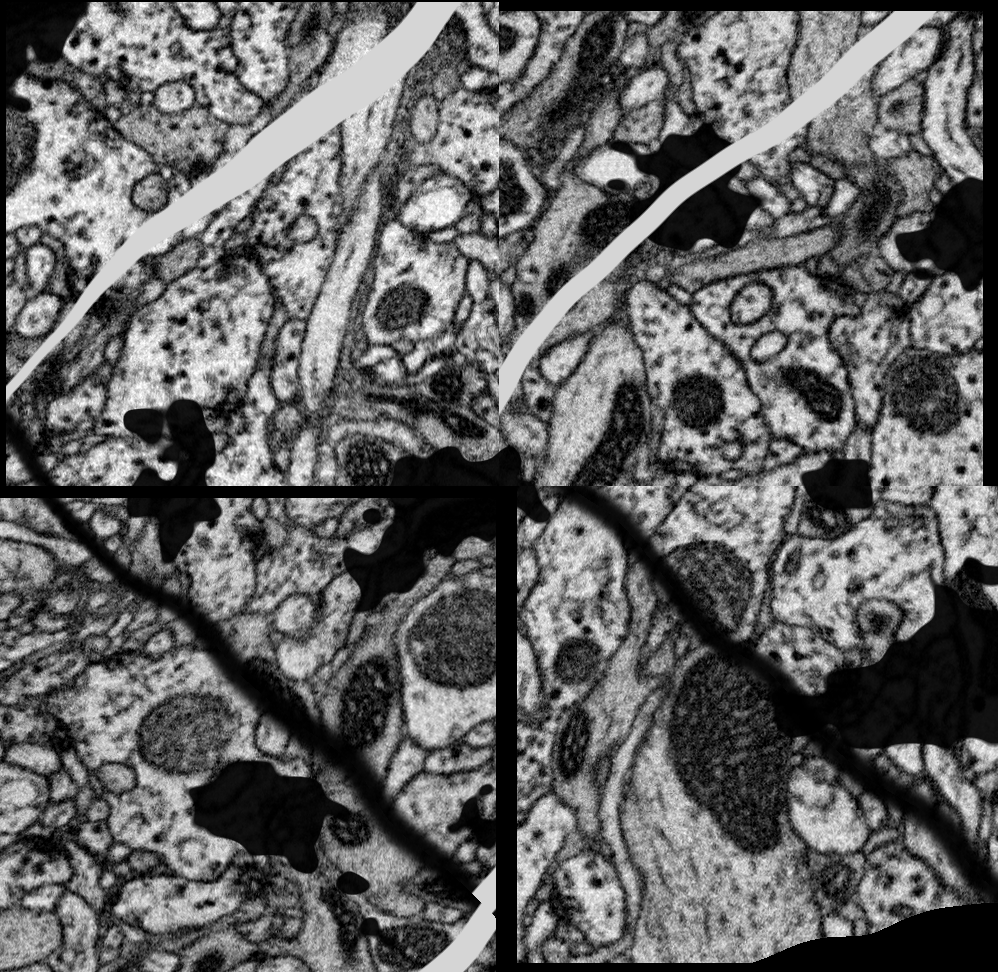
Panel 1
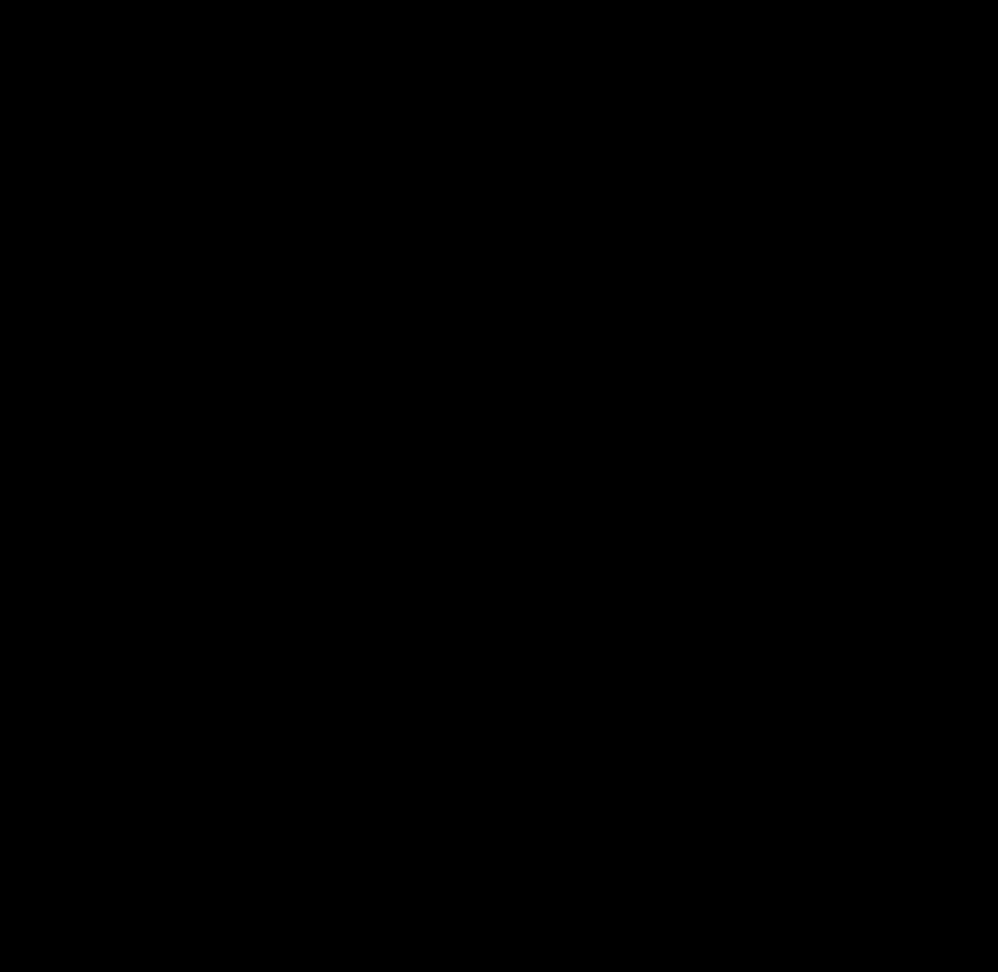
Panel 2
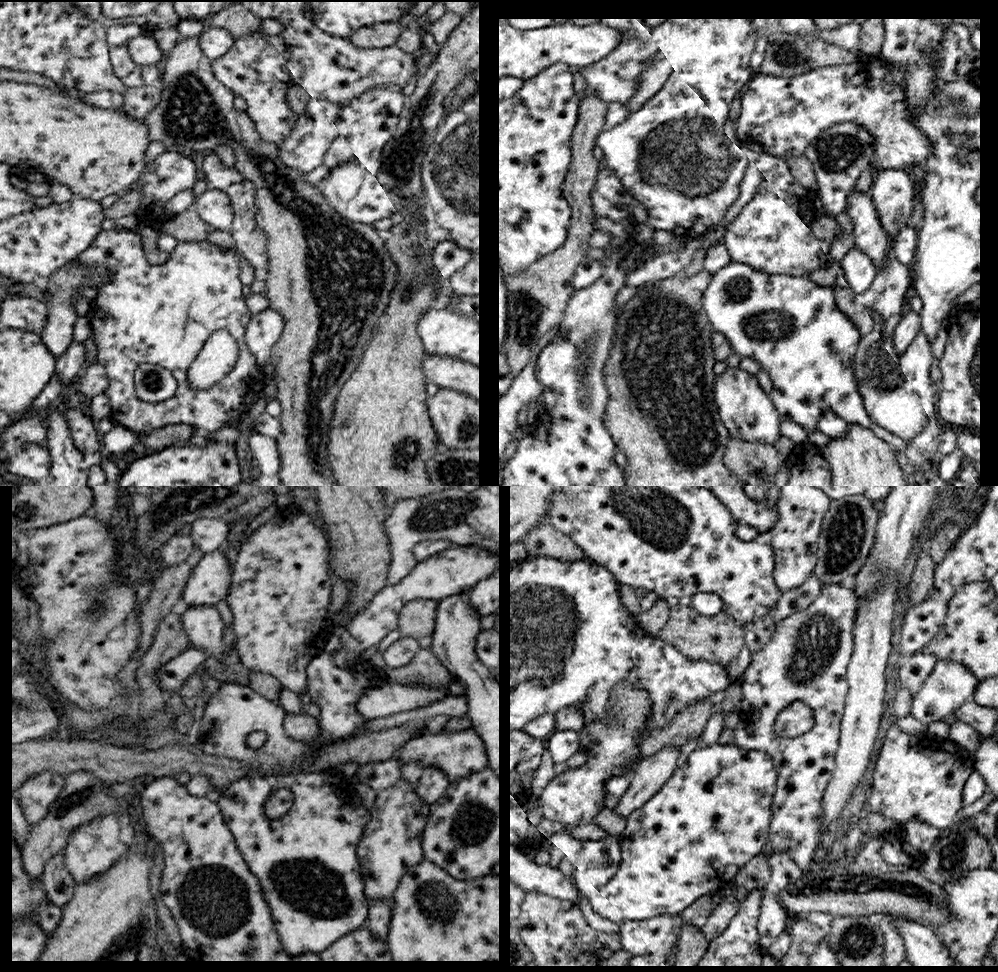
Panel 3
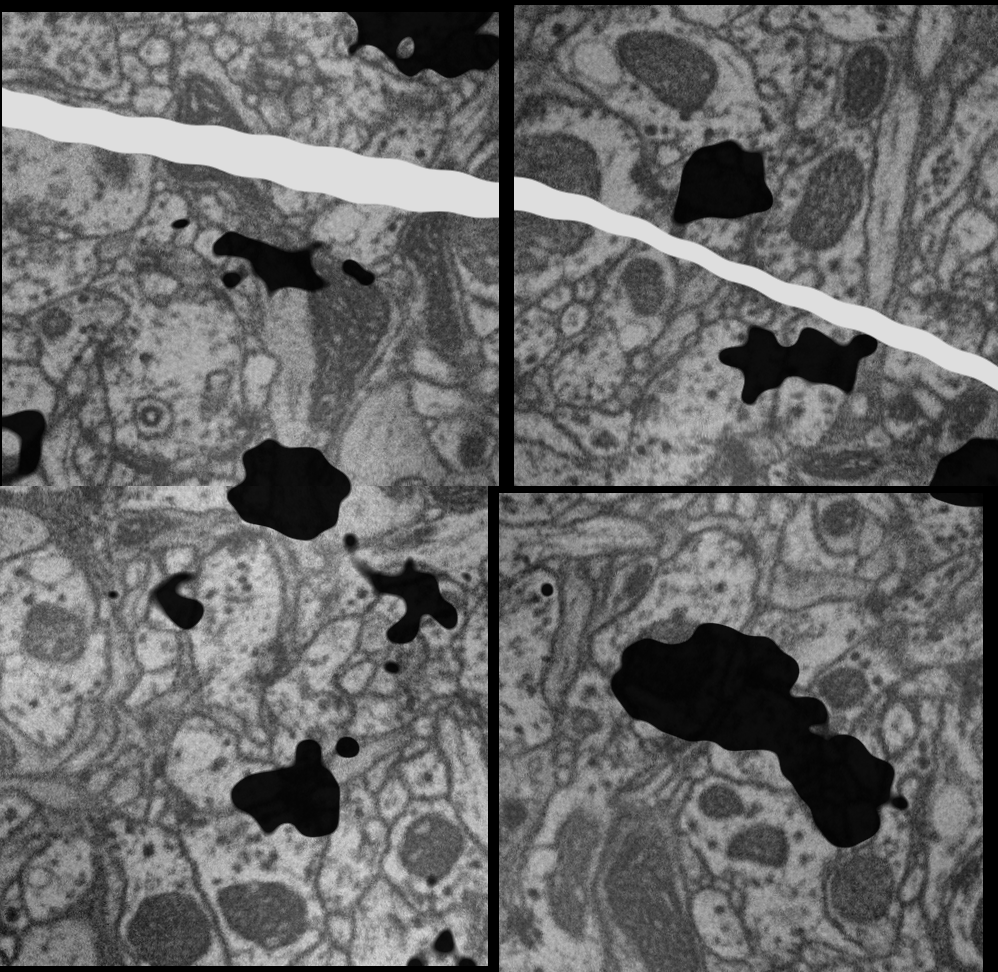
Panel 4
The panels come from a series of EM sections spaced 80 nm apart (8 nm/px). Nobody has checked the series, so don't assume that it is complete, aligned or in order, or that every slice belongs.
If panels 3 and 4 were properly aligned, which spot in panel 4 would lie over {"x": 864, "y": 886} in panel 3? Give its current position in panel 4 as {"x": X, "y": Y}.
{"x": 876, "y": 462}

